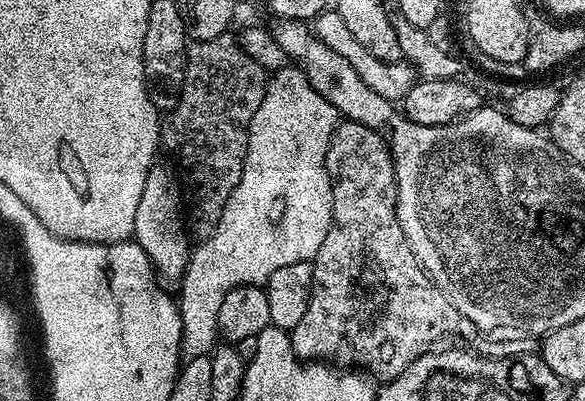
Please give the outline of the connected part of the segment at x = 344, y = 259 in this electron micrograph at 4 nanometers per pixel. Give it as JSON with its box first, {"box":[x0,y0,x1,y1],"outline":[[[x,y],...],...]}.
{"box":[289,119,452,385],"outline":[[[343,119],[338,127],[330,135],[330,145],[326,155],[326,169],[332,186],[332,222],[328,226],[328,238],[324,238],[324,246],[314,255],[312,270],[312,294],[308,298],[308,311],[304,318],[300,318],[299,324],[289,329],[292,350],[306,362],[322,361],[333,362],[337,367],[346,370],[365,370],[379,385],[391,384],[394,379],[423,352],[433,349],[434,344],[441,336],[450,332],[450,316],[452,309],[450,301],[442,295],[439,288],[434,287],[430,275],[422,269],[422,263],[416,258],[408,238],[398,221],[396,214],[396,176],[394,174],[394,159],[390,153],[390,146],[385,136],[381,136],[376,130],[364,126],[360,122],[352,122]]]}

